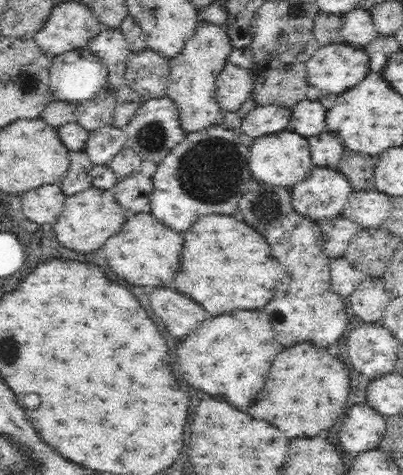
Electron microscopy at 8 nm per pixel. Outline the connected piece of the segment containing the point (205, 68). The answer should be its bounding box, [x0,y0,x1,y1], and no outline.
[166,24,230,134]

